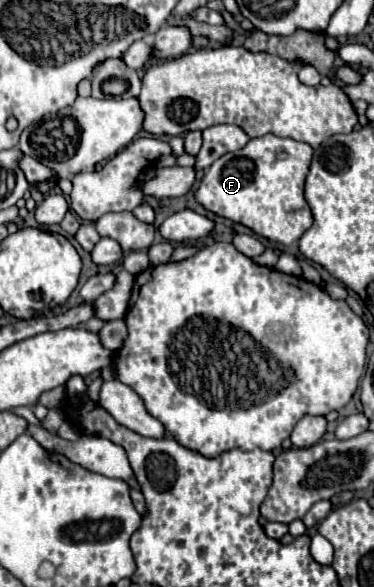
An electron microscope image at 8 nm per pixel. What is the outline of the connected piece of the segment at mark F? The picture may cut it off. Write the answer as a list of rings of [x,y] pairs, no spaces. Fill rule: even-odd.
[[[273,134],[251,138],[245,148],[221,156],[205,170],[195,198],[205,210],[239,222],[261,238],[289,246],[297,242],[313,224],[311,208],[303,196],[303,184],[309,172],[311,156],[313,148],[307,142]],[[277,152],[285,152],[287,156],[279,158]]]

